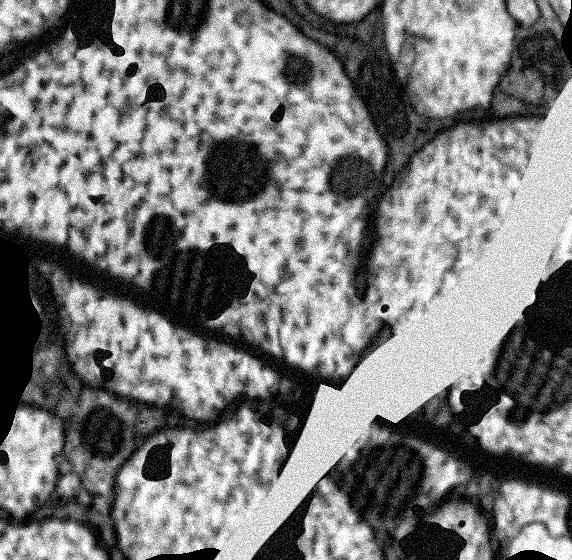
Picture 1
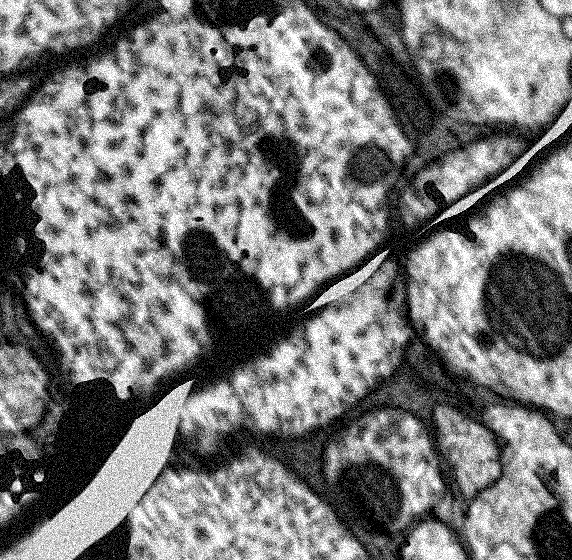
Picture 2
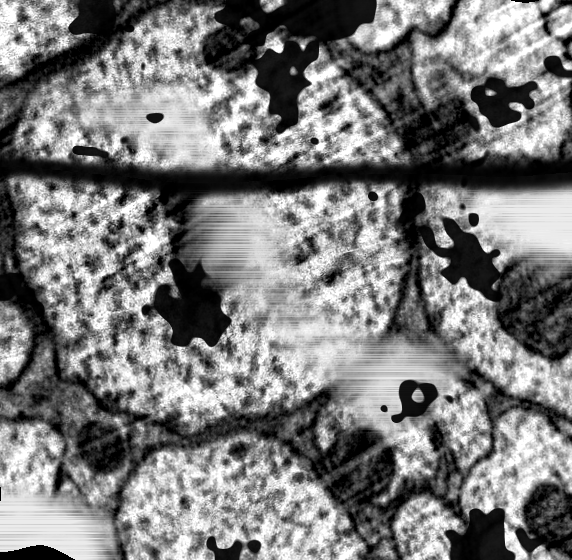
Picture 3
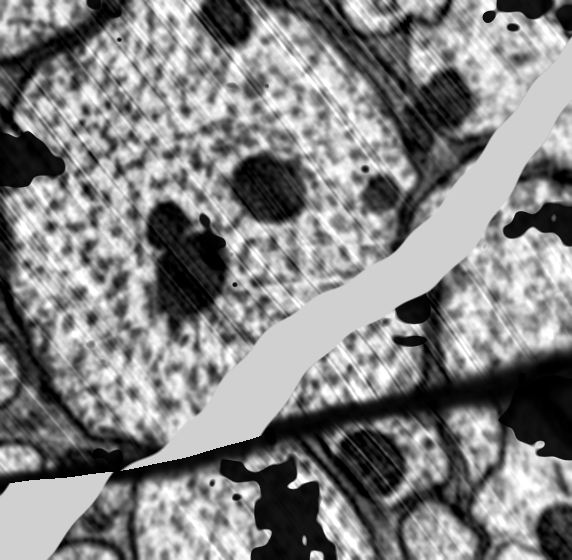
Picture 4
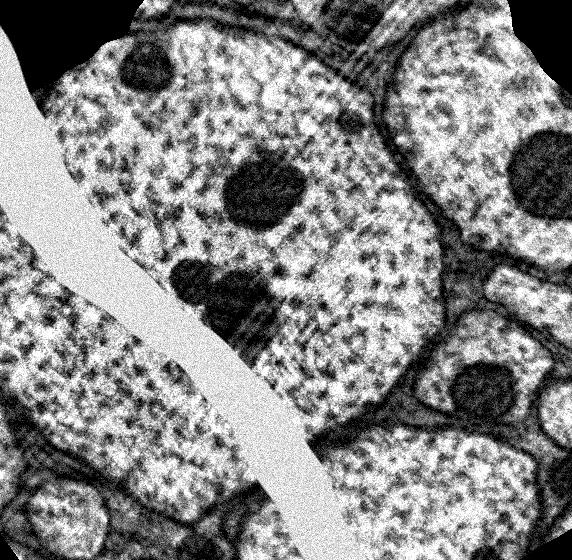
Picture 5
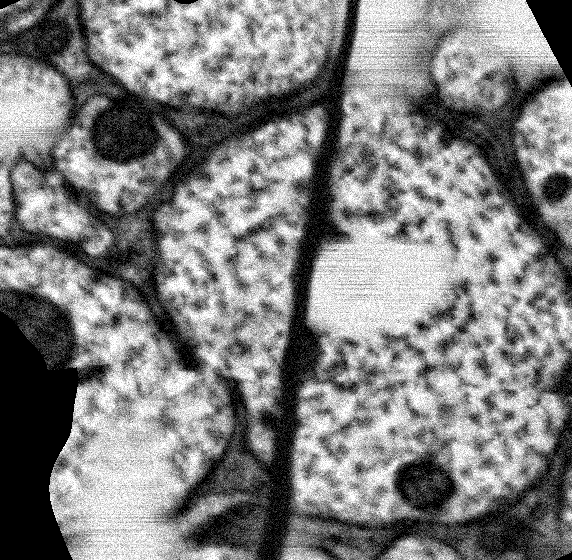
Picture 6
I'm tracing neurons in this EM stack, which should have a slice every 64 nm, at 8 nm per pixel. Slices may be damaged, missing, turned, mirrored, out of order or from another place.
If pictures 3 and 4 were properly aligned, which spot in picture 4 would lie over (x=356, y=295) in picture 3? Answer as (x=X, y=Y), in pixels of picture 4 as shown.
(x=373, y=357)

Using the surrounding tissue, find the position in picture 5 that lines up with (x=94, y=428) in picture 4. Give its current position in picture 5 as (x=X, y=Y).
(x=181, y=514)

